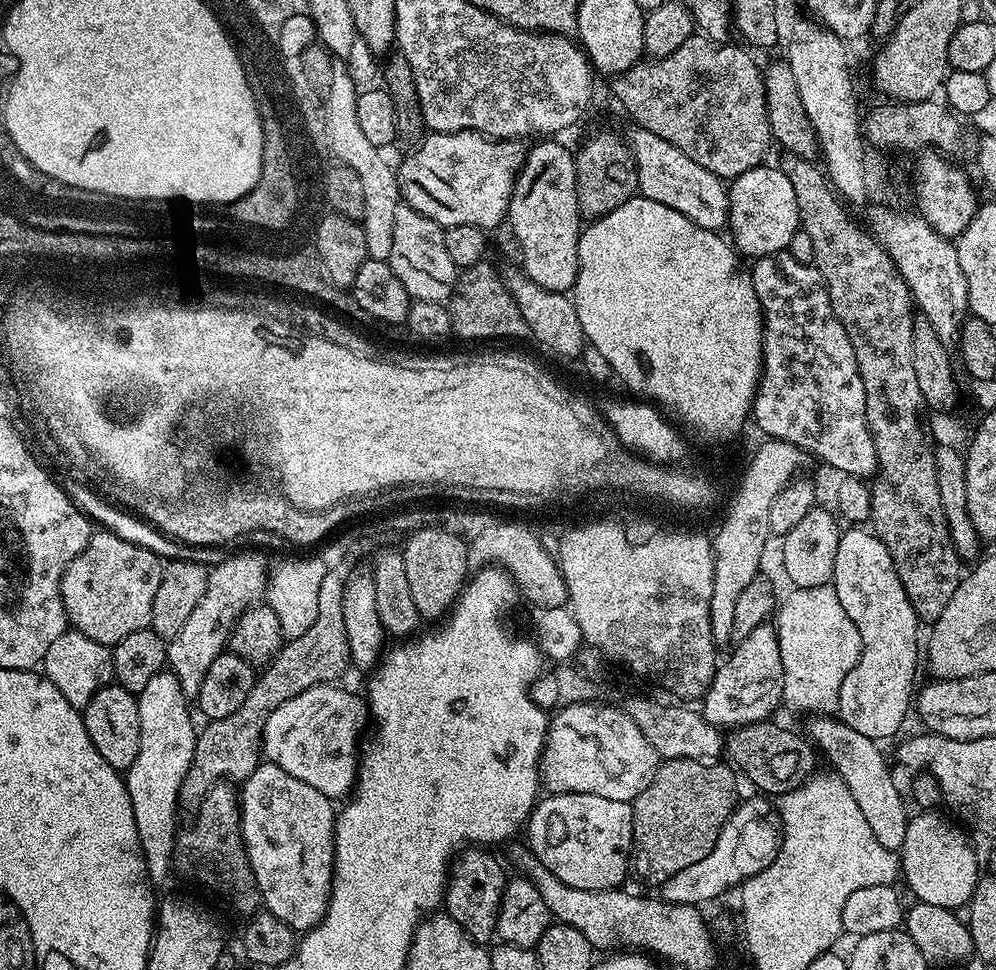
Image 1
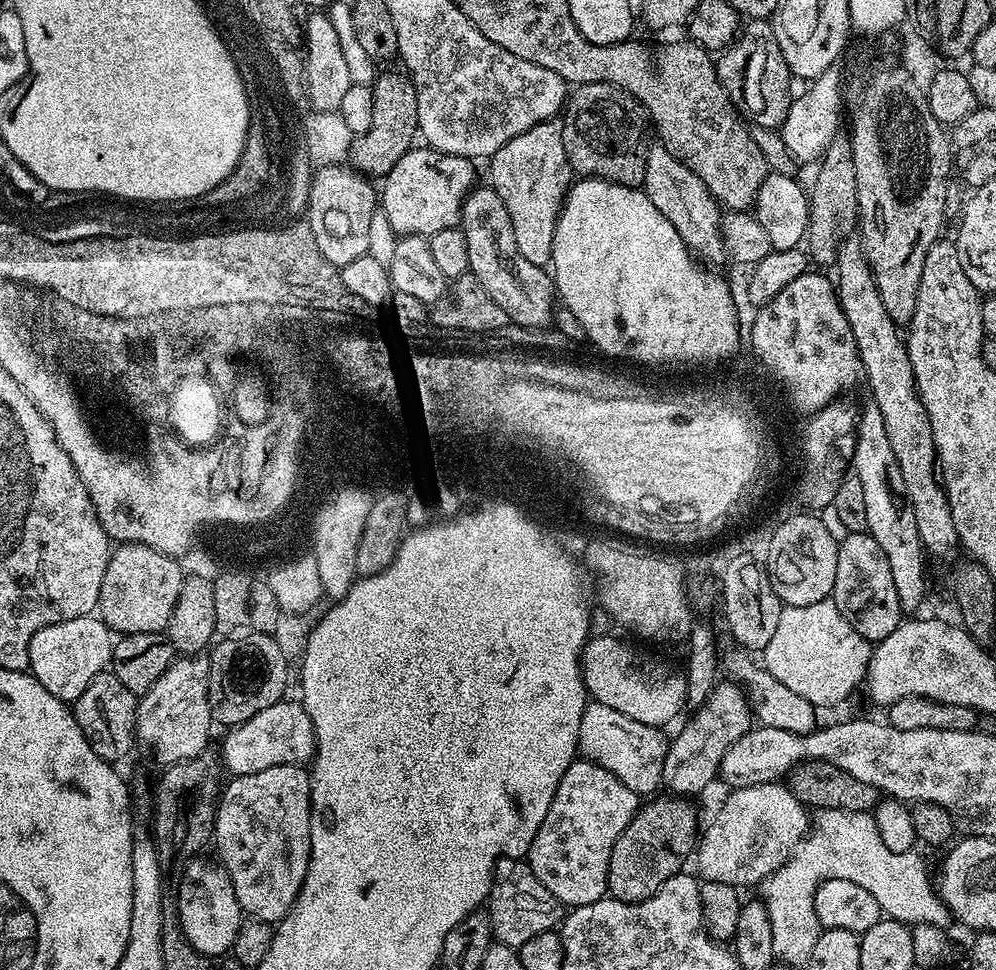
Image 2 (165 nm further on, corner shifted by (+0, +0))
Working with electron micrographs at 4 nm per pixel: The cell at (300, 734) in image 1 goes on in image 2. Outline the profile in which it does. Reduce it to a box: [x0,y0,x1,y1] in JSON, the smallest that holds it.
[222,698,316,777]

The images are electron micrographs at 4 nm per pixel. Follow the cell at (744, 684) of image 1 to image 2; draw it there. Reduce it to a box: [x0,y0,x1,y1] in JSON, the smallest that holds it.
[662,682,753,798]

